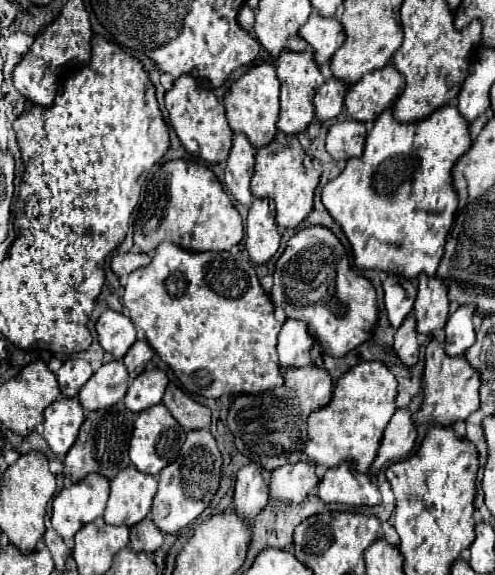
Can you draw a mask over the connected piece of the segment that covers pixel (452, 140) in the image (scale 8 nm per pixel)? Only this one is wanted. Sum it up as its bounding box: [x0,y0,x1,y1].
[322,104,472,328]

